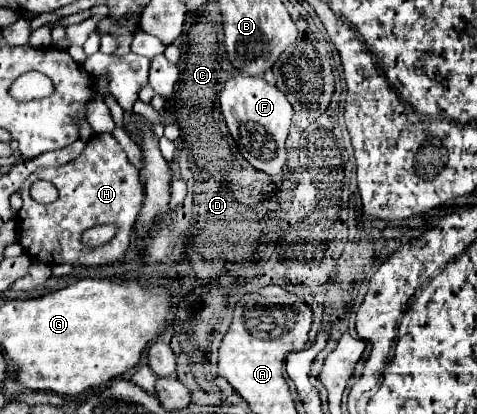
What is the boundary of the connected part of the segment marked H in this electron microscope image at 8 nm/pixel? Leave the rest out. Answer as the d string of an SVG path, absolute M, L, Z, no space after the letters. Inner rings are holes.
M99 133L87 141L85 151L75 161L61 167L41 167L31 173L21 185L19 195L23 199L23 207L17 215L19 243L31 259L49 265L105 265L123 259L129 247L131 225L135 225L137 213L145 199L145 189L139 181L137 169L131 167L115 137L111 133ZM37 179L45 179L59 189L59 199L55 203L39 205L31 199L29 185ZM105 223L115 223L119 227L111 243L93 251L85 249L81 245L83 231Z

